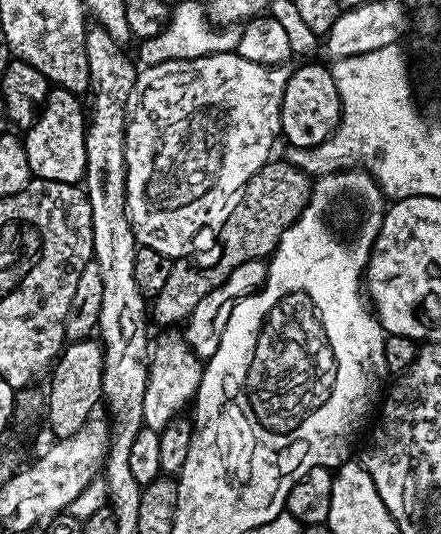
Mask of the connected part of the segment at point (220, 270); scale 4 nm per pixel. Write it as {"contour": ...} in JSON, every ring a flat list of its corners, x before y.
{"contour":[[275,159,264,165,262,169,257,170,245,183,229,219,225,219,225,223,217,230,219,245,213,246,204,255,203,262,200,265,194,265,191,259,179,259,172,264,169,271,169,280,165,282,165,287,161,287,159,294,154,297,153,304,149,309,154,324,156,321,159,325,167,325,163,327,175,327,178,321,179,324,186,322,187,318,191,316,193,307,197,307,197,303,201,303,201,299,205,299,205,295,209,295,209,291,218,289,233,270,241,267,241,263,270,258,279,246,279,240,283,232,303,214,303,209,306,208,307,201,311,197,312,184,312,178,294,163,286,165,285,162]]}

